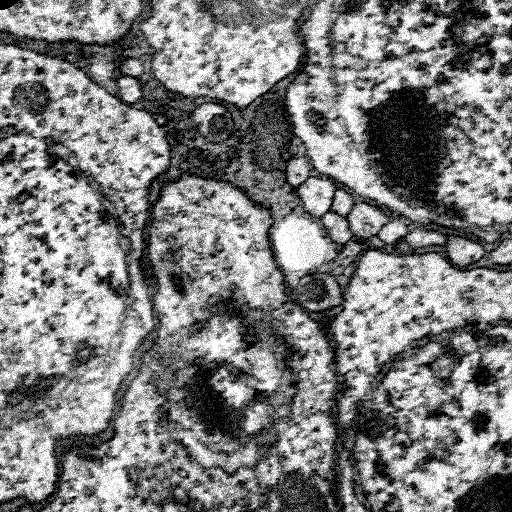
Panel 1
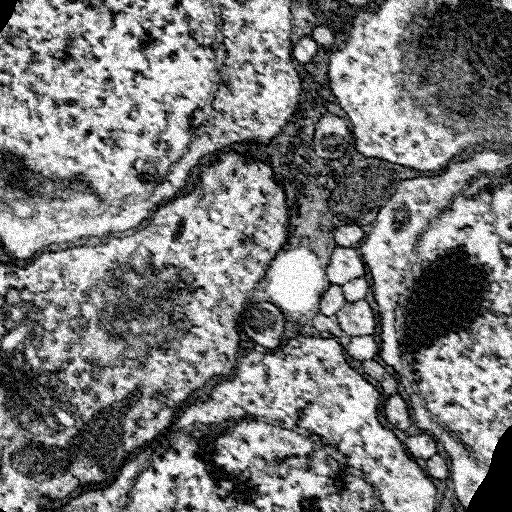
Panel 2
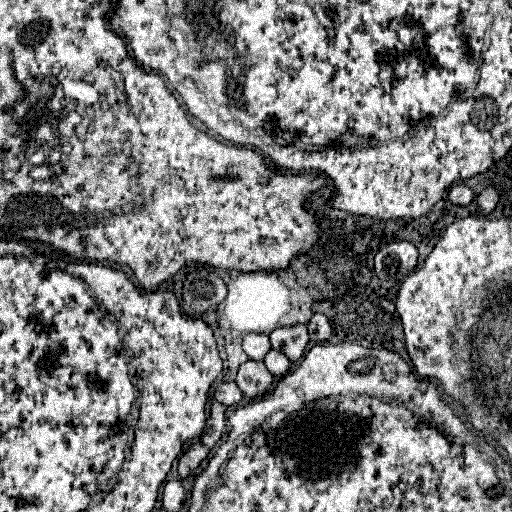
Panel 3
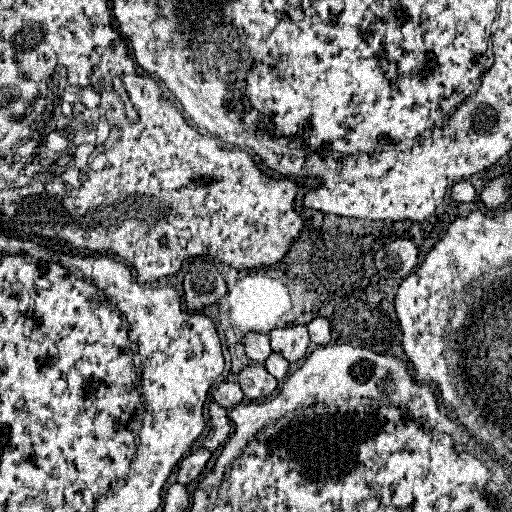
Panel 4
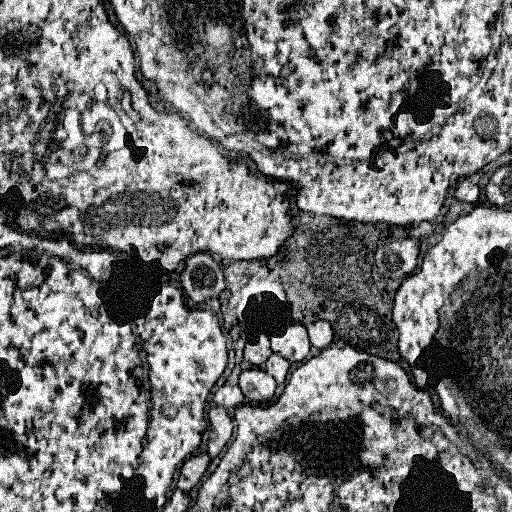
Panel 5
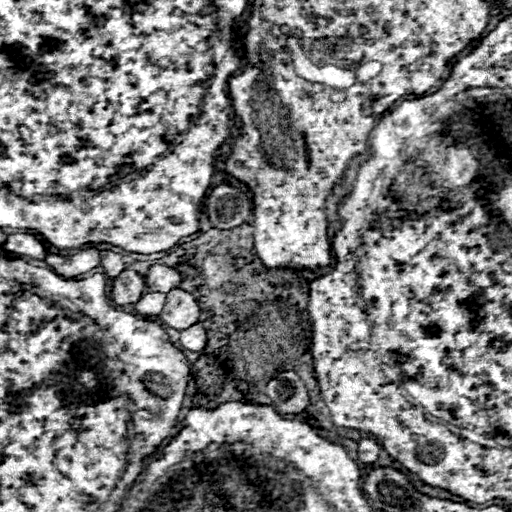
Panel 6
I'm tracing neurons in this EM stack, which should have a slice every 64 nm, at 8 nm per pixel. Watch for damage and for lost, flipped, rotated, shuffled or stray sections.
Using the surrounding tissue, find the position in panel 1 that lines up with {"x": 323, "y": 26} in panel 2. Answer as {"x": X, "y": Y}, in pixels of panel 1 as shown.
{"x": 121, "y": 59}

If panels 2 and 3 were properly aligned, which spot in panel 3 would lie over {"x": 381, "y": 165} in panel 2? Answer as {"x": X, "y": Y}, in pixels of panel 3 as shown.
{"x": 397, "y": 320}

